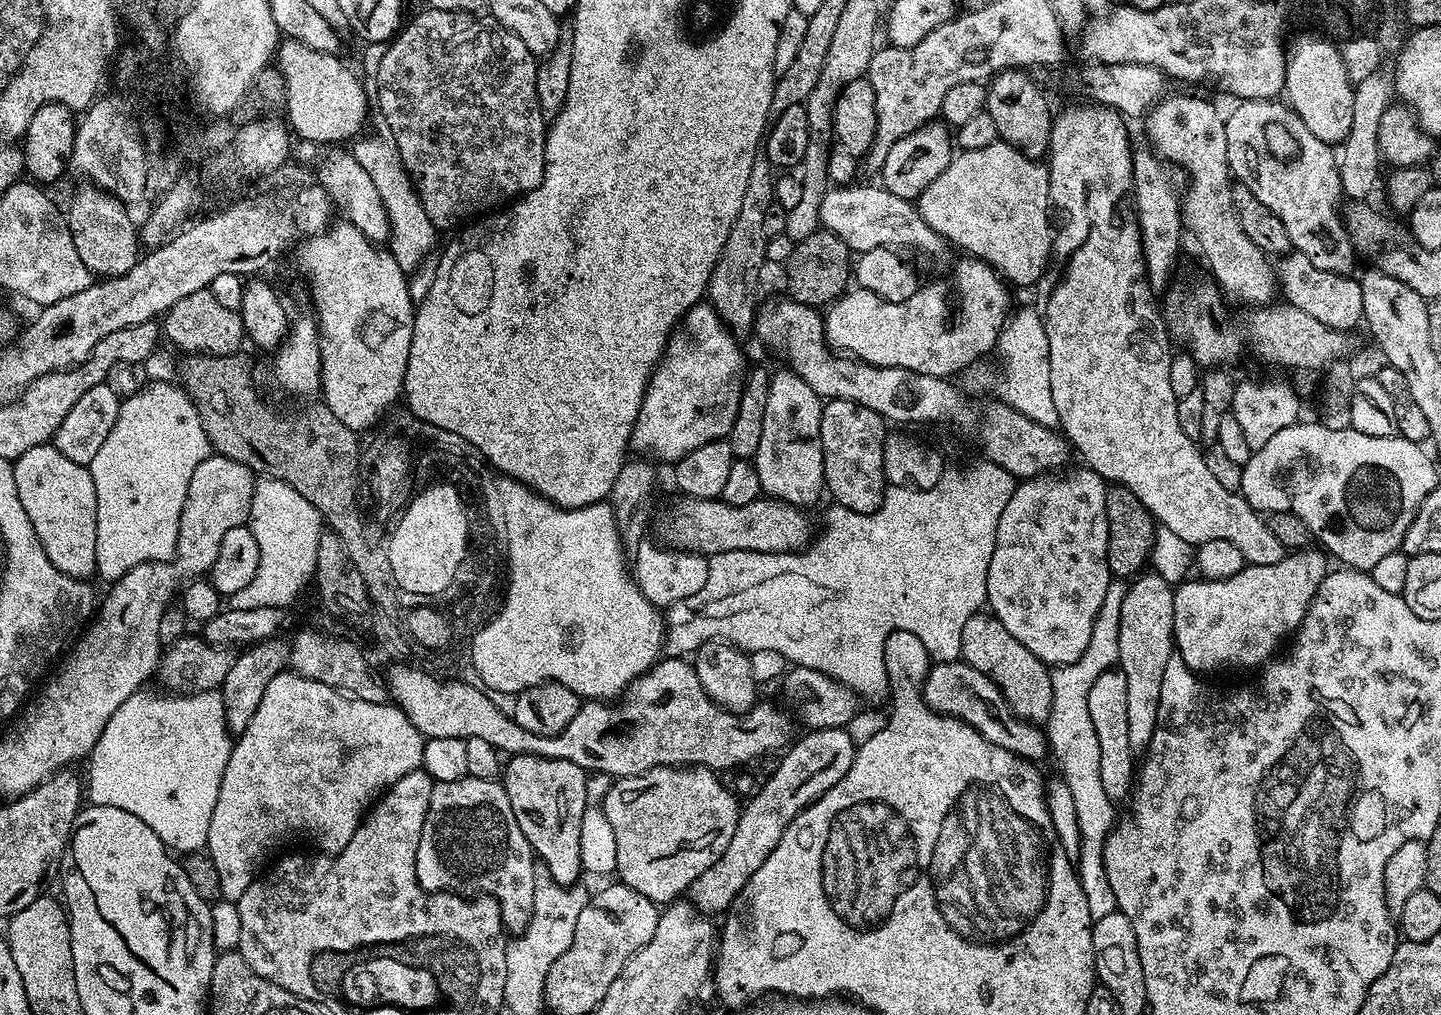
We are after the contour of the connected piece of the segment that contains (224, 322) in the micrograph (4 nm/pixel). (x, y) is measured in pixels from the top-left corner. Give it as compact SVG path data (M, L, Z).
M210 288L198 290L176 302L162 316L162 336L176 348L181 348L184 354L193 356L235 356L241 351L240 343L245 343L246 335L243 318L239 311L223 307L214 298Z

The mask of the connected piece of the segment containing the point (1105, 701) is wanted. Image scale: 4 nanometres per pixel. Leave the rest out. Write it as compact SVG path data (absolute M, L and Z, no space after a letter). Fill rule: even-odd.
M1119 670L1103 672L1090 688L1090 722L1098 734L1098 751L1102 754L1102 787L1114 802L1127 801L1134 791L1134 757L1130 750L1130 733L1126 722L1126 674Z

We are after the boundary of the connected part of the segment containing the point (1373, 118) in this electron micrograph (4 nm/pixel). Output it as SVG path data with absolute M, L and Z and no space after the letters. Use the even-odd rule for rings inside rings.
M1384 68L1374 70L1369 77L1364 78L1362 82L1356 84L1354 90L1353 125L1350 126L1350 134L1347 135L1347 138L1341 145L1337 168L1339 170L1341 193L1351 201L1360 202L1368 198L1367 195L1373 190L1378 180L1380 174L1379 168L1382 168L1380 151L1378 150L1378 123L1379 119L1382 118L1382 114L1384 114L1389 105L1393 103L1396 95L1392 75Z

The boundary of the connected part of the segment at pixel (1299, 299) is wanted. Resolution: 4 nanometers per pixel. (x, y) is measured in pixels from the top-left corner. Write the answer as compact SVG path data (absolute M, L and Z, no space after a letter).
M1295 250L1289 251L1280 262L1281 264L1278 264L1278 288L1282 296L1284 292L1283 299L1287 303L1298 306L1298 310L1306 310L1306 314L1318 318L1318 322L1326 322L1326 326L1337 328L1343 332L1355 329L1355 324L1359 325L1363 321L1362 286L1359 279L1353 278L1351 275L1339 276L1330 274L1326 270L1318 270L1318 266L1314 266L1314 262L1310 262L1310 258L1306 258L1306 254Z

